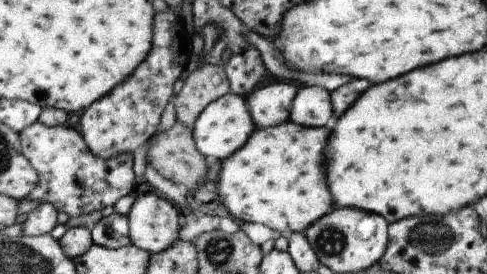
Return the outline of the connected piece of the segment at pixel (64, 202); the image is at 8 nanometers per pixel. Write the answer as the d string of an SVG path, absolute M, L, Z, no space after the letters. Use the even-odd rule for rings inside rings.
M35 121L18 134L21 154L37 175L36 187L22 201L49 203L56 211L68 218L113 206L121 197L128 195L137 178L132 171L132 153L121 153L103 160L92 155L85 146L77 129L66 125L46 127Z

